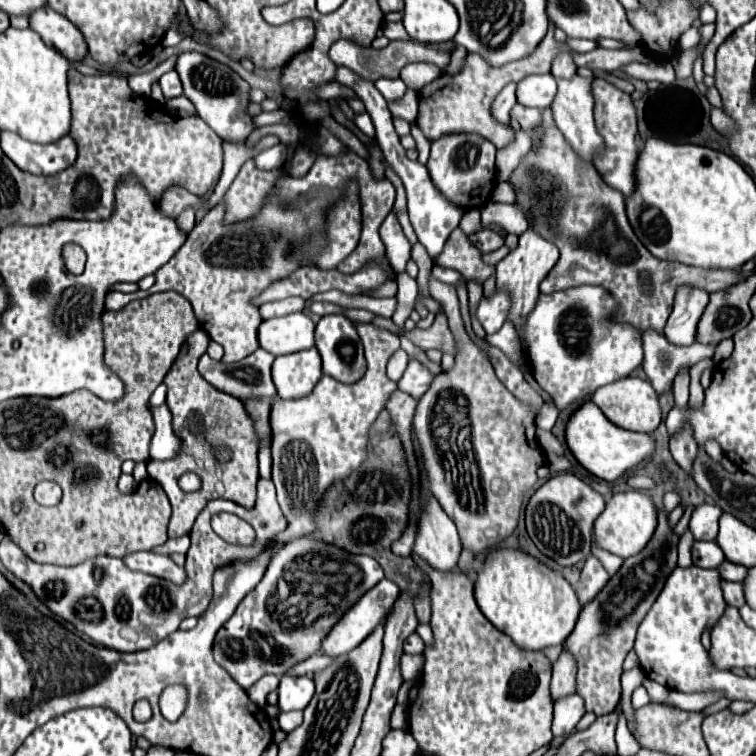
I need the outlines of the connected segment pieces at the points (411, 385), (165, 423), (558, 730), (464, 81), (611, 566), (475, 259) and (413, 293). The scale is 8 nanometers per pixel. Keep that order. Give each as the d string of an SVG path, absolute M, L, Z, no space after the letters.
M410 359L404 375L398 381L398 389L406 391L414 399L420 399L424 395L424 391L430 387L432 379L434 379L434 375L424 365L420 365L418 361Z
M166 405L152 409L154 415L154 435L150 443L150 457L160 461L160 459L172 459L176 451L180 449L180 441L172 433L172 415Z
M566 695L564 699L554 701L554 721L552 721L552 733L554 737L566 737L574 733L576 723L586 713L584 701L580 695Z
M550 25L548 35L544 37L544 41L538 45L538 49L530 57L512 61L504 67L490 67L480 55L470 53L458 75L444 73L442 77L438 77L436 81L432 81L430 85L426 85L420 91L420 109L418 109L416 125L424 131L428 141L434 141L446 133L480 133L482 137L492 141L498 149L504 147L512 139L512 131L508 127L500 125L498 121L494 121L494 117L490 113L492 99L510 81L520 81L532 73L550 73L552 59L556 57L556 53L560 49L570 51L566 43L554 41L554 25Z
M592 535L592 545L591 552L602 565L604 565L604 569L608 571L608 575L612 577L618 569L620 569L620 563L624 563L624 559L622 557L618 557L618 555L612 555L612 553L608 553L608 551L602 551L602 549L598 549L594 541L594 536Z
M454 229L446 241L446 247L440 255L440 265L456 269L468 281L484 283L494 275L494 267L488 267L482 261L482 253L468 241L468 235L460 229Z
M406 272L399 273L396 277L397 283L397 308L392 316L392 321L399 327L403 327L409 318L418 294L416 279L410 277Z

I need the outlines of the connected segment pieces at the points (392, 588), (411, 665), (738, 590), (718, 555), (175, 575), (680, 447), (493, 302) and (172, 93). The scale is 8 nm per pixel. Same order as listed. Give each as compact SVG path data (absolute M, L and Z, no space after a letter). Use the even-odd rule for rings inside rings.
M382 579L372 591L366 591L364 597L360 597L356 601L356 607L350 607L344 613L344 619L340 619L340 623L336 623L336 627L332 627L332 631L324 637L324 643L322 643L320 651L318 651L318 655L338 657L338 655L344 655L344 653L352 651L354 647L358 647L372 633L372 629L384 619L384 615L388 615L390 607L398 599L398 595L400 595L400 589L392 581Z
M402 655L402 677L406 681L420 675L420 667L424 667L424 655Z
M724 581L722 583L722 591L724 591L724 599L728 605L740 609L746 601L742 595L742 583L732 583L732 581Z
M694 541L692 543L692 563L696 567L712 569L724 561L724 553L714 541Z
M138 551L124 557L124 563L134 571L156 575L160 579L168 579L172 583L184 583L184 569L178 567L170 557L156 555L150 551Z
M680 431L680 435L672 435L670 439L670 453L676 459L676 463L684 469L684 471L692 471L692 461L696 457L696 441L692 439L692 435L688 435L688 431Z
M494 293L492 297L482 297L476 315L488 335L494 334L504 325L508 307L510 307L510 297L506 293Z
M176 71L164 73L158 83L160 83L166 99L172 99L172 97L180 97L182 95L182 83L180 83L180 77L178 77Z

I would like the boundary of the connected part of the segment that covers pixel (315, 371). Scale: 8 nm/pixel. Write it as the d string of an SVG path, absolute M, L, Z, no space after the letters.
M316 347L276 357L272 365L276 393L282 399L298 399L302 395L308 395L320 377L322 363Z

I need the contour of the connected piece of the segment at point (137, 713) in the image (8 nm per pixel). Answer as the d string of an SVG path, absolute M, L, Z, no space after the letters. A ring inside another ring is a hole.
M139 700L133 707L133 716L139 722L148 721L152 716L152 709L147 700Z

